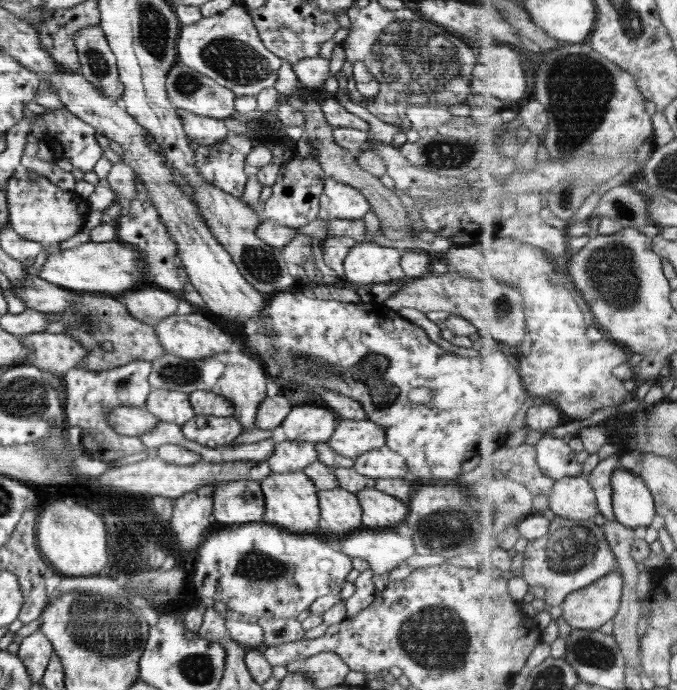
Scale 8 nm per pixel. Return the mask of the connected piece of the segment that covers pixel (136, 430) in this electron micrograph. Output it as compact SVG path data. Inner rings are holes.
M118 406L106 413L108 424L124 436L141 436L157 428L159 419L143 407Z

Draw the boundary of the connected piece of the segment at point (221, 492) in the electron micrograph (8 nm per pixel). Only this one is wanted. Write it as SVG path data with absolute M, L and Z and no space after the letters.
M224 481L213 494L215 524L241 525L263 520L265 496L261 481Z

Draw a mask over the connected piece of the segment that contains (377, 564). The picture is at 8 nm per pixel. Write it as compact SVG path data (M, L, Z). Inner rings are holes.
M357 530L343 536L339 546L338 550L346 551L350 557L366 560L375 574L390 572L418 553L411 537L390 531Z

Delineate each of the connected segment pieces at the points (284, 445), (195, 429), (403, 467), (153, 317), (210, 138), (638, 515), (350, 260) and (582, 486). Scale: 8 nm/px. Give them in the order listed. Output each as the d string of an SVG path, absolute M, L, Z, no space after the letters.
M288 440L275 444L272 456L266 462L272 473L286 474L302 471L318 458L315 443Z
M195 415L181 426L183 435L202 446L223 447L243 433L240 421L230 417Z
M388 445L364 452L353 466L358 474L373 478L375 481L381 478L407 478L407 464L405 458Z
M154 287L124 294L117 300L133 318L152 327L176 314L180 302L171 292Z
M177 109L184 130L192 142L200 146L214 146L223 142L230 133L230 125L217 118L198 116L192 112Z
M624 468L613 475L617 519L630 528L652 527L659 508L655 492L648 486L647 480L641 474Z
M375 242L356 243L344 259L343 279L359 285L381 284L404 280L402 252Z
M585 475L558 479L549 500L557 516L572 520L593 520L601 513L599 493Z

